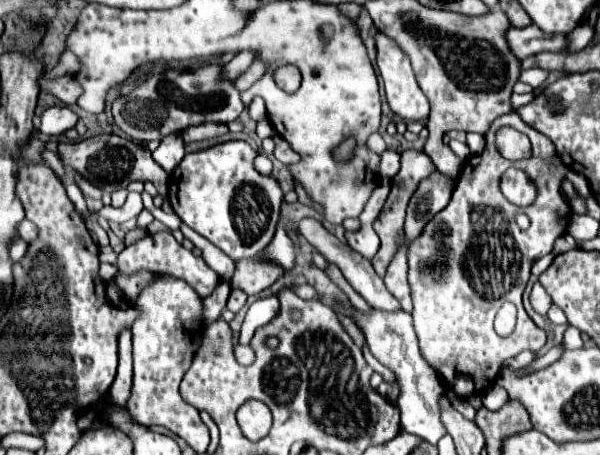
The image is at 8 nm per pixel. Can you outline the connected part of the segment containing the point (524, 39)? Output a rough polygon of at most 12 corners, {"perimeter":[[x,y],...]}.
{"perimeter":[[535,24],[509,28],[505,40],[517,60],[557,52],[567,36],[547,36]]}

